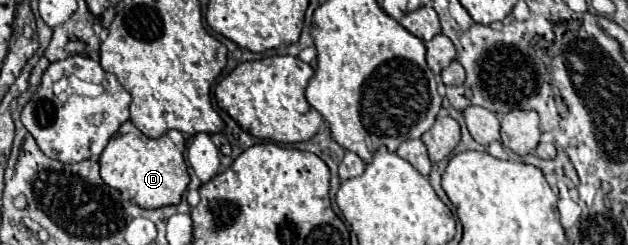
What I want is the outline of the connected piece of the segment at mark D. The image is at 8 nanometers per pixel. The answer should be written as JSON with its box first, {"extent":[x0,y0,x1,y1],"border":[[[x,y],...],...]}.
{"extent":[100,120,190,208],"border":[[[126,120],[100,154],[100,176],[110,188],[130,196],[130,200],[142,208],[178,204],[190,182],[184,164],[184,146],[184,136],[178,130],[170,130],[160,138],[148,138]]]}

